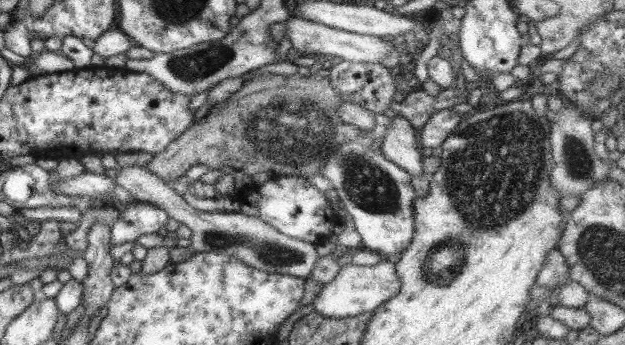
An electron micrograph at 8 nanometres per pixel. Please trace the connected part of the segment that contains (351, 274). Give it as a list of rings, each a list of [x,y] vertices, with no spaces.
[[[383,259],[380,263],[376,262],[374,265],[368,267],[362,265],[357,266],[352,263],[340,265],[338,275],[332,279],[330,283],[324,284],[322,288],[316,293],[312,300],[312,309],[324,317],[354,317],[358,313],[366,313],[366,311],[374,311],[378,305],[386,302],[388,298],[396,296],[400,288],[400,281],[396,275],[394,260]]]

